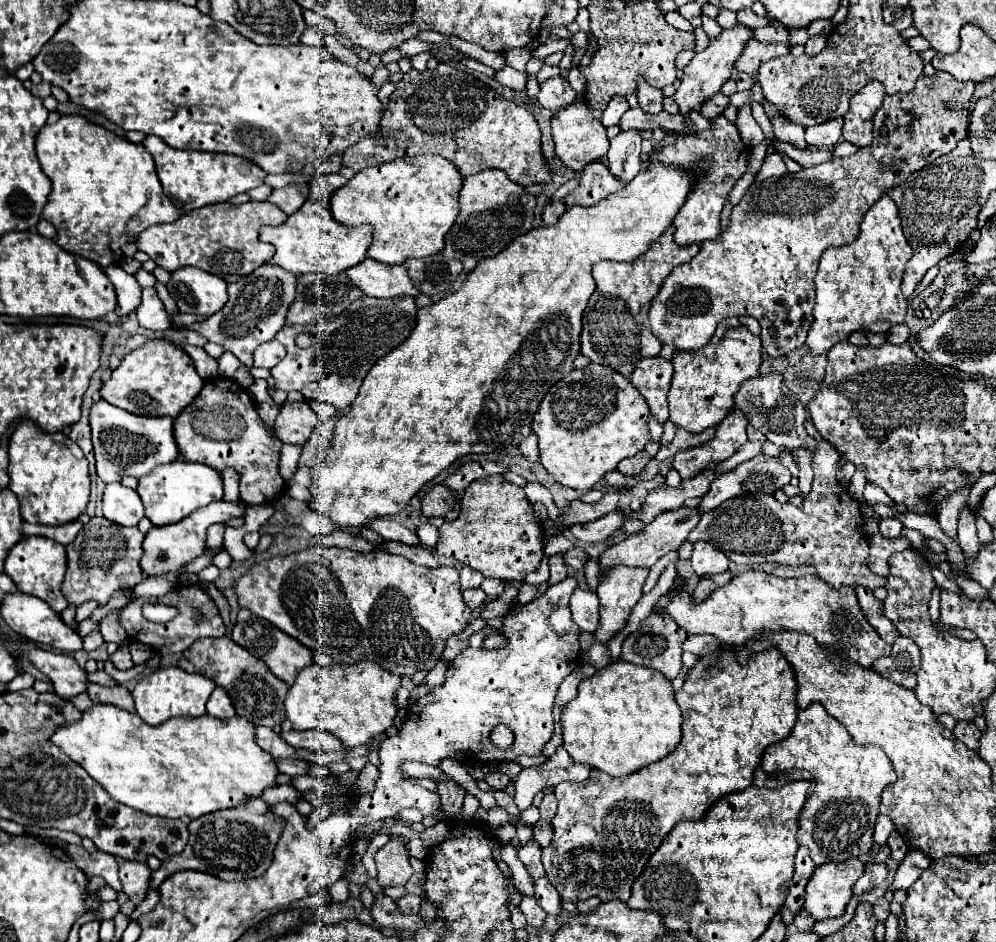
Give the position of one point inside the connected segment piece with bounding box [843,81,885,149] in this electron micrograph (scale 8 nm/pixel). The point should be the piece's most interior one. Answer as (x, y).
(858, 129)

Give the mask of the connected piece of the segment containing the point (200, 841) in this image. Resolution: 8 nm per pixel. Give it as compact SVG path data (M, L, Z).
M249 799L249 803L225 809L219 813L203 815L201 819L193 819L189 823L189 843L181 855L171 857L161 865L159 871L153 871L151 887L159 887L169 875L193 869L193 871L205 871L209 875L215 875L225 881L243 881L243 879L255 879L261 877L265 869L269 869L273 861L273 851L277 847L277 839L283 831L285 819L275 817L269 811L269 805L263 799Z

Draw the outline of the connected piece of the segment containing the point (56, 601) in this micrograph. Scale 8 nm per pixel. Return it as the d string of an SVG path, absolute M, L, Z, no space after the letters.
M25 537L21 543L17 543L7 559L5 559L5 573L13 579L17 589L25 595L33 595L43 599L55 613L61 613L67 609L67 599L61 593L61 583L67 571L67 553L61 543L55 543L53 539L45 537Z

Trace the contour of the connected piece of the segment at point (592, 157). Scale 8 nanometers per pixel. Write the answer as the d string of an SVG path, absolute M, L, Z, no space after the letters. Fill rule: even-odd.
M577 99L571 107L557 111L551 119L551 129L553 129L555 153L567 169L581 173L589 163L605 161L605 155L609 151L609 137L605 133L603 123L593 117L591 109L583 101Z

